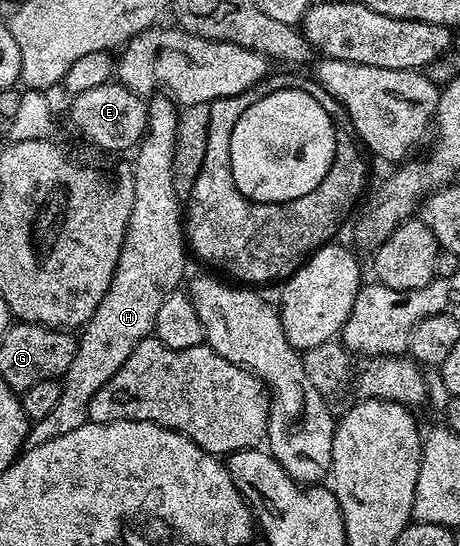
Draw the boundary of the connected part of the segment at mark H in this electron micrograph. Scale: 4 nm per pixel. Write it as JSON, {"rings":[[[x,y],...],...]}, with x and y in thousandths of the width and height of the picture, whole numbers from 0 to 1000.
{"rings":[[[359,172],[335,174],[320,196],[315,245],[293,273],[298,288],[285,310],[289,385],[241,524],[224,553],[215,553],[207,575],[180,595],[163,656],[154,656],[154,670],[146,670],[141,687],[130,690],[128,736],[113,747],[111,758],[70,771],[63,793],[54,797],[54,821],[93,817],[93,810],[111,810],[111,802],[137,802],[137,795],[154,795],[154,788],[172,788],[172,780],[196,775],[198,729],[207,729],[207,722],[215,722],[215,714],[250,692],[250,678],[285,656],[285,641],[333,615],[346,560],[354,560],[357,549],[387,533],[404,511],[407,440],[398,430],[398,374],[385,364],[380,341],[372,335],[389,198]]]}

